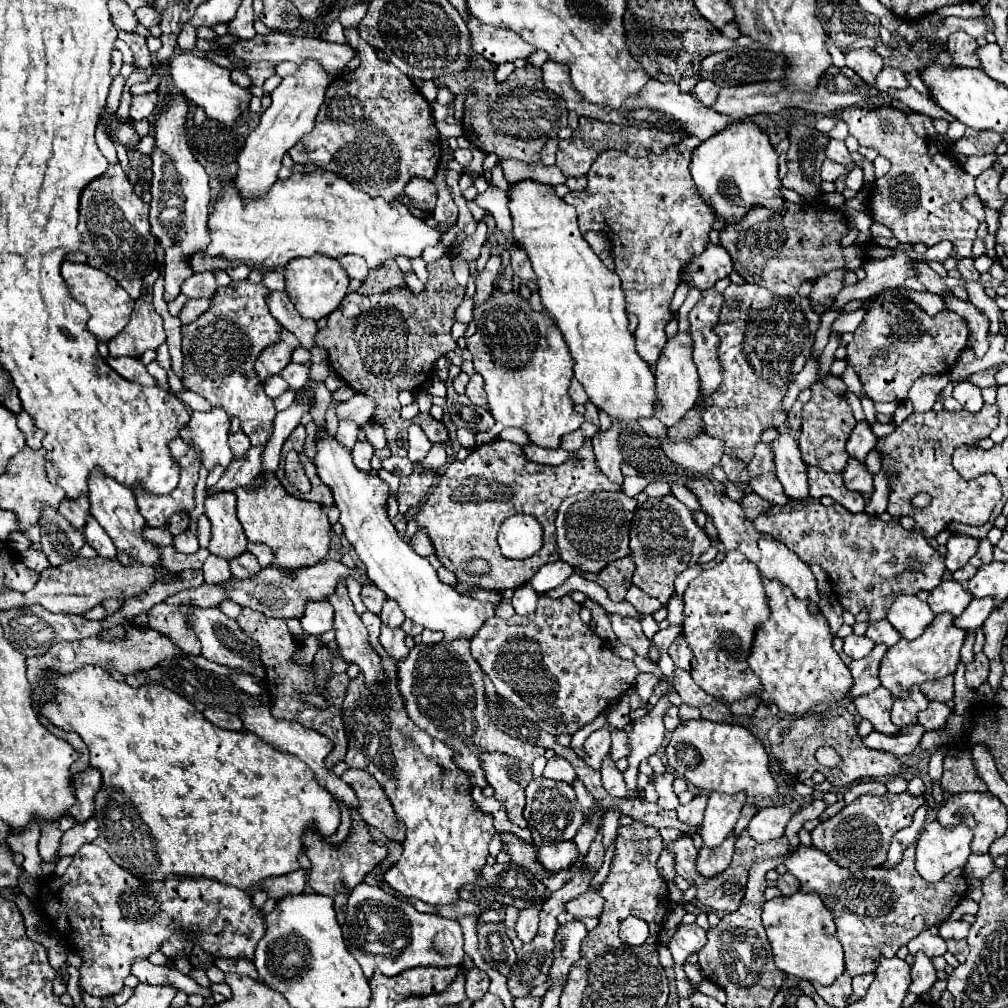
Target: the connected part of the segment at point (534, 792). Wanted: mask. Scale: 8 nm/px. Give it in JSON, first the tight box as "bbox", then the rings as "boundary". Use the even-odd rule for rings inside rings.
{"bbox":[524,776,584,846],"boundary":[[[544,776],[532,778],[532,782],[526,786],[524,818],[528,820],[528,828],[532,832],[536,846],[560,842],[560,840],[570,840],[570,838],[576,836],[576,832],[584,824],[582,810],[580,810],[580,804],[576,802],[574,788],[566,782],[550,780],[550,778],[544,778]]]}

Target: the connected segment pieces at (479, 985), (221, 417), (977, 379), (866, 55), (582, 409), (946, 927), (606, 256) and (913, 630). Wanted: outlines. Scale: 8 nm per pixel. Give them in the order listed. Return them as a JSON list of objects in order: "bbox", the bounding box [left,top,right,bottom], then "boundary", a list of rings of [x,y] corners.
[{"bbox":[466,968,490,1002],"boundary":[[[470,968],[466,970],[466,996],[474,1002],[478,998],[482,998],[482,994],[488,990],[488,984],[490,984],[490,978],[486,976],[484,970],[480,968]]]},{"bbox":[180,408,234,470],"boundary":[[[218,408],[212,412],[194,412],[180,436],[192,440],[202,450],[204,468],[208,470],[214,470],[216,466],[226,470],[234,460],[228,448],[228,418],[226,412]]]},{"bbox":[970,366,998,388],"boundary":[[[998,366],[988,368],[988,370],[982,370],[982,372],[976,372],[976,374],[970,376],[970,382],[976,384],[976,386],[980,386],[980,388],[986,388],[986,386],[998,386],[998,382],[996,382],[996,378],[994,378],[996,372],[998,372]]]},{"bbox":[846,48,884,84],"boundary":[[[862,48],[862,50],[850,50],[850,52],[846,52],[846,66],[850,66],[868,84],[874,84],[876,78],[878,78],[878,74],[884,68],[884,60],[872,48]]]},{"bbox":[574,402,598,424],"boundary":[[[588,402],[588,404],[580,404],[580,406],[576,406],[574,410],[578,410],[578,414],[582,414],[586,422],[590,422],[590,424],[598,424],[598,408],[592,406],[590,402]]]},{"bbox":[940,920,970,940],"boundary":[[[958,920],[958,922],[944,922],[940,926],[940,936],[944,940],[948,938],[966,938],[968,936],[968,930],[970,930],[970,924],[964,922],[964,920]]]},{"bbox":[584,232,614,270],"boundary":[[[590,232],[590,234],[584,234],[586,242],[590,244],[590,248],[596,252],[596,256],[604,262],[606,268],[614,270],[614,260],[612,260],[612,252],[610,252],[610,242],[606,242],[606,238],[602,238],[600,234],[596,232]]]},{"bbox":[886,596,934,640],"boundary":[[[898,596],[888,608],[886,618],[900,632],[902,638],[914,640],[934,620],[934,614],[928,602],[918,600],[918,596]]]}]

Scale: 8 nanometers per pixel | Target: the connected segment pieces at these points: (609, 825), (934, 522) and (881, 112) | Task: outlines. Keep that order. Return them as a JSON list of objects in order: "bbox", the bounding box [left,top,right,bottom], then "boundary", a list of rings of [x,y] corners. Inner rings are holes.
[{"bbox":[604,810,620,848],"boundary":[[[616,810],[608,812],[604,818],[604,848],[612,842],[612,838],[616,838],[616,830],[618,830],[618,818],[620,814]]]},{"bbox":[876,406,1002,538],"boundary":[[[984,406],[976,414],[968,410],[960,412],[944,410],[936,414],[934,410],[930,410],[924,414],[912,414],[904,424],[896,428],[896,432],[892,432],[886,438],[880,438],[876,448],[884,452],[882,466],[888,470],[888,474],[892,472],[898,474],[898,482],[890,488],[888,512],[898,518],[912,516],[926,538],[936,538],[952,522],[972,526],[984,524],[990,518],[992,508],[1002,498],[1000,482],[992,474],[982,474],[974,480],[964,480],[962,476],[956,474],[956,470],[950,464],[950,450],[954,450],[956,444],[978,444],[980,440],[988,438],[996,426],[998,426],[996,406]],[[920,492],[932,498],[930,504],[924,508],[916,508],[912,504],[912,498]]]},{"bbox":[842,106,980,248],"boundary":[[[880,106],[874,110],[846,108],[842,112],[842,120],[848,124],[850,136],[854,136],[860,146],[874,148],[892,164],[890,174],[878,178],[876,190],[870,194],[870,214],[874,222],[888,226],[898,242],[922,242],[928,248],[943,240],[954,242],[958,238],[976,238],[980,222],[962,208],[962,202],[976,194],[974,176],[964,172],[950,154],[940,154],[934,158],[928,156],[926,140],[914,134],[906,114],[890,106]],[[880,118],[886,118],[892,124],[894,130],[890,134],[880,130]]]}]

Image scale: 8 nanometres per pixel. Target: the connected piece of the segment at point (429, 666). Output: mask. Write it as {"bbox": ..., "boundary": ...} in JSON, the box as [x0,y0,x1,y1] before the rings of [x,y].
{"bbox":[398,638,544,788],"boundary":[[[466,638],[454,642],[414,646],[406,656],[406,660],[398,662],[398,690],[410,720],[418,724],[418,728],[426,730],[432,738],[442,740],[456,752],[454,762],[462,772],[468,774],[472,786],[480,788],[488,786],[480,760],[484,752],[500,752],[528,766],[538,756],[544,756],[544,748],[512,738],[496,728],[488,712],[484,692],[484,672],[480,664],[472,658],[470,644],[466,642]]]}

